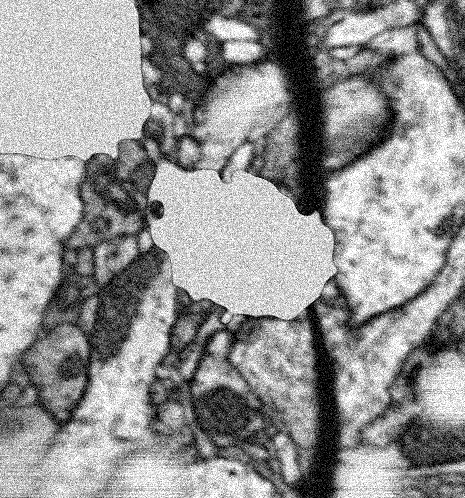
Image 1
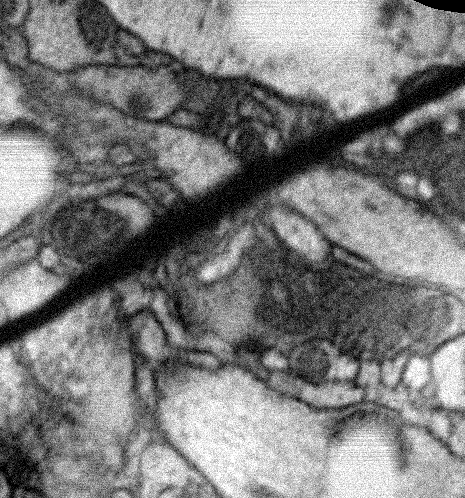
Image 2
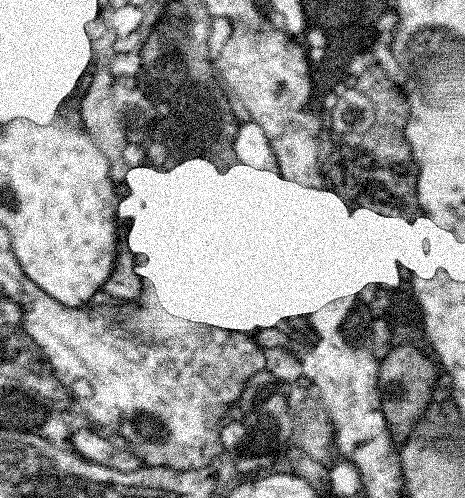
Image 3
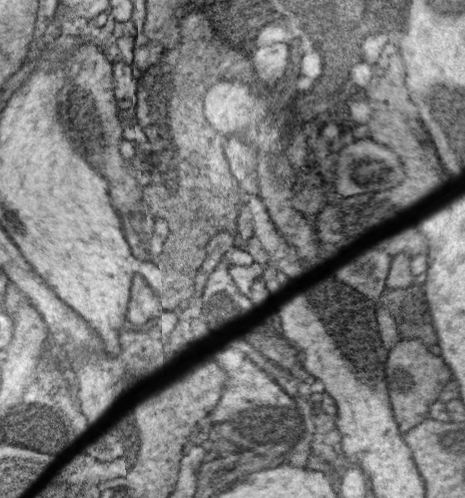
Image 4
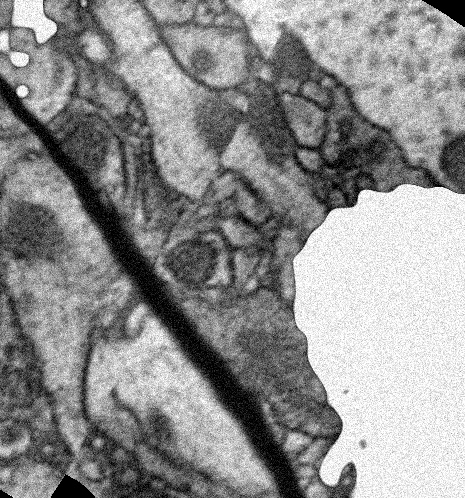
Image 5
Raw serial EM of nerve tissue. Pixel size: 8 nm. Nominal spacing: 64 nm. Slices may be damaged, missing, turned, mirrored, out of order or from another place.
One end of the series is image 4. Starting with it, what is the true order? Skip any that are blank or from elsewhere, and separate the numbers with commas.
4, 1, 5, 3, 2

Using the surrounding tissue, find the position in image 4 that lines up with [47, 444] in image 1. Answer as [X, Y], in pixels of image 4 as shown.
[414, 457]

